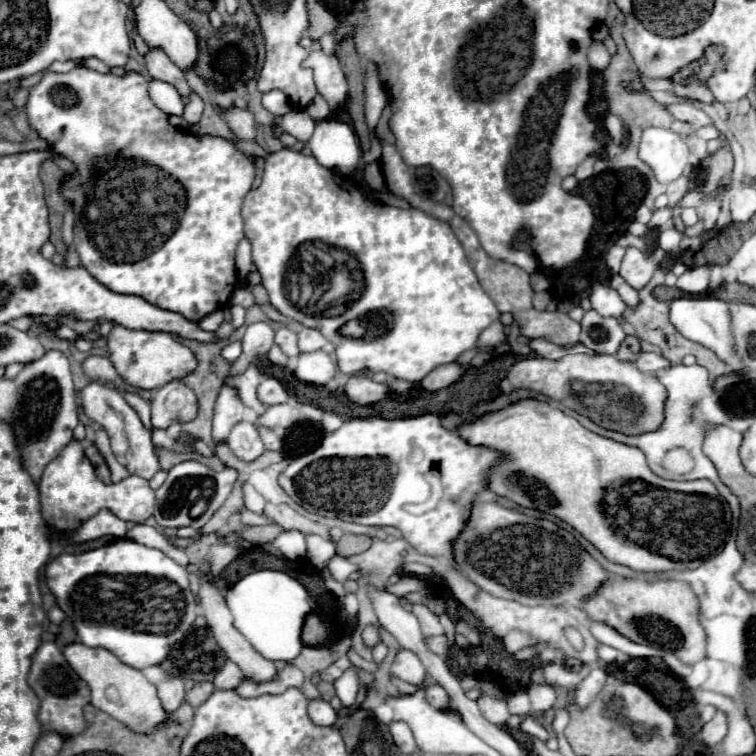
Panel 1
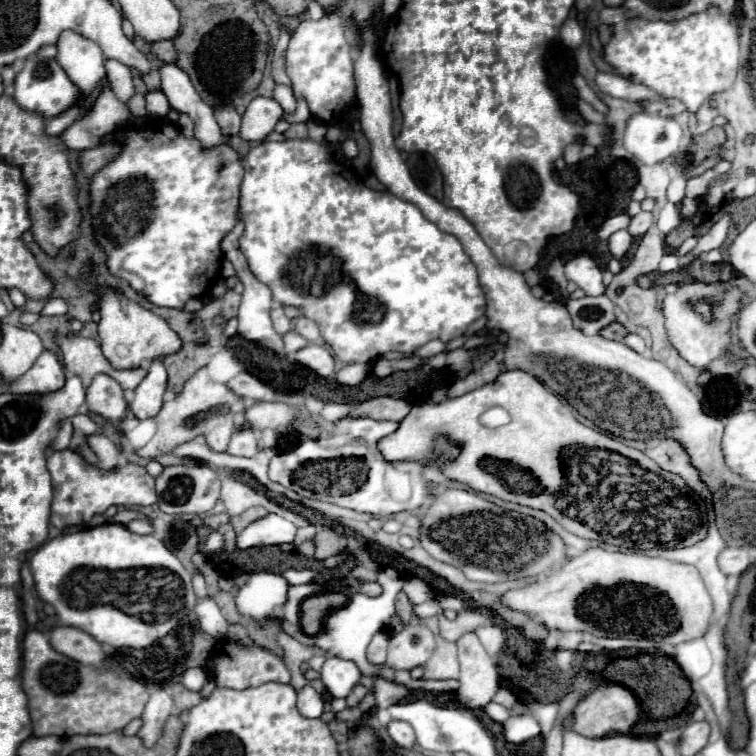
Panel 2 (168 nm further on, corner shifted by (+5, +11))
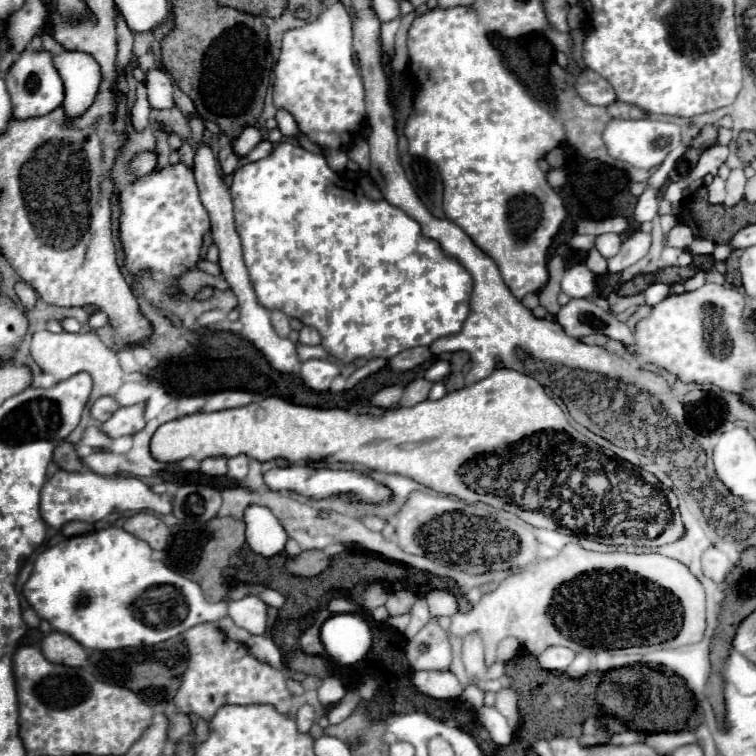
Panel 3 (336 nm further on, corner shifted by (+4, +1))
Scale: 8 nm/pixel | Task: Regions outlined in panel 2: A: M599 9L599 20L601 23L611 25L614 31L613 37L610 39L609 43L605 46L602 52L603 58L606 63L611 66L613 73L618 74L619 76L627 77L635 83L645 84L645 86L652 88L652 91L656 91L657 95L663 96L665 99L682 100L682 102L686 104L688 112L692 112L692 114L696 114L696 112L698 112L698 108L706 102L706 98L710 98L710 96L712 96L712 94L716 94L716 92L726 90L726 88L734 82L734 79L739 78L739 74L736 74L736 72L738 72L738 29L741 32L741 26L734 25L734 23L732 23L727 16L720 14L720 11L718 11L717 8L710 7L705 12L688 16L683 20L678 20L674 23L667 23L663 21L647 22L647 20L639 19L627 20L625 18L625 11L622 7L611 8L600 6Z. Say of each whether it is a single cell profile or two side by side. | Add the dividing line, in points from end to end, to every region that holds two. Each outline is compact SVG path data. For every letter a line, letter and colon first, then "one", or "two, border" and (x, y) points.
A: one

